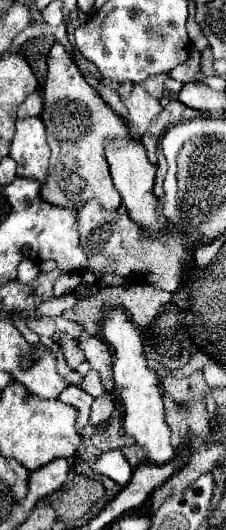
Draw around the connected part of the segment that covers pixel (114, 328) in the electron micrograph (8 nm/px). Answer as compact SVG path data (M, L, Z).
M115 307L103 313L101 335L117 355L117 361L113 365L113 377L115 377L115 395L121 399L123 409L125 409L125 417L123 417L125 433L133 437L141 449L145 449L149 463L165 465L173 461L175 451L169 443L169 427L165 423L159 381L157 381L157 375L147 367L147 359L143 357L143 343L141 343L139 329L135 327L133 321L129 321L123 309Z

